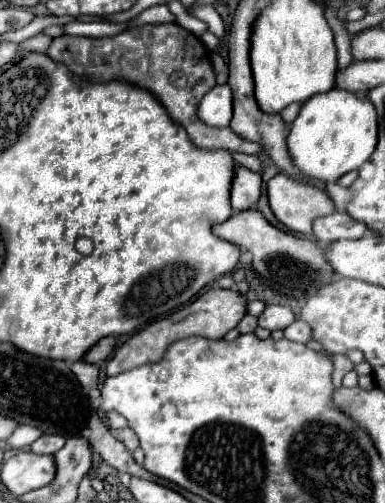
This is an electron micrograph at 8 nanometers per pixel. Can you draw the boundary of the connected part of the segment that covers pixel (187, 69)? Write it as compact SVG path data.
M161 23L161 25L141 25L127 29L115 37L75 37L63 35L53 39L47 55L55 61L65 63L73 73L85 75L93 81L109 81L109 79L127 79L143 89L149 89L157 95L157 99L165 105L169 117L179 121L189 133L191 141L205 149L229 149L235 153L259 155L265 153L263 145L243 141L229 127L217 128L205 125L197 117L197 105L203 95L215 85L215 75L209 61L209 51L201 43L197 35L179 27L177 23Z

